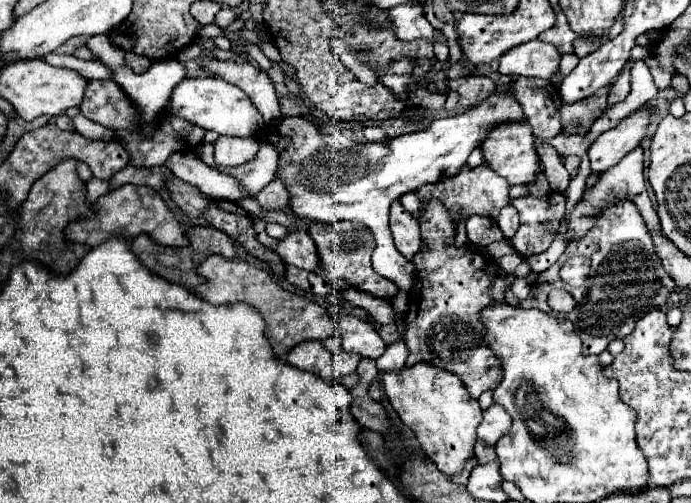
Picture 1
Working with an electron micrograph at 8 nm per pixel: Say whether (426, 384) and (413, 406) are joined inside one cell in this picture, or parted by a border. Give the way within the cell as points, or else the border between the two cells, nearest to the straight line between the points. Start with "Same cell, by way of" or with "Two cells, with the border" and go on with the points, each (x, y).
Same cell, by way of (418, 402)

